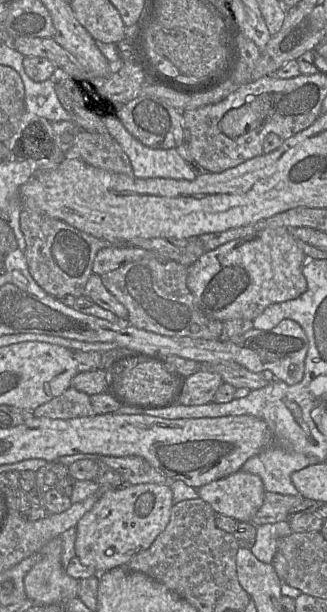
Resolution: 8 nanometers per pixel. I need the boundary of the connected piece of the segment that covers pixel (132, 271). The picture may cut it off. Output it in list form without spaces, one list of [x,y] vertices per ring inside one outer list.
[[[143,258],[119,269],[101,275],[106,289],[122,303],[127,311],[130,325],[152,333],[170,337],[217,340],[222,334],[222,322],[209,319],[197,308],[187,286],[188,267],[175,260],[161,261],[157,258]]]

